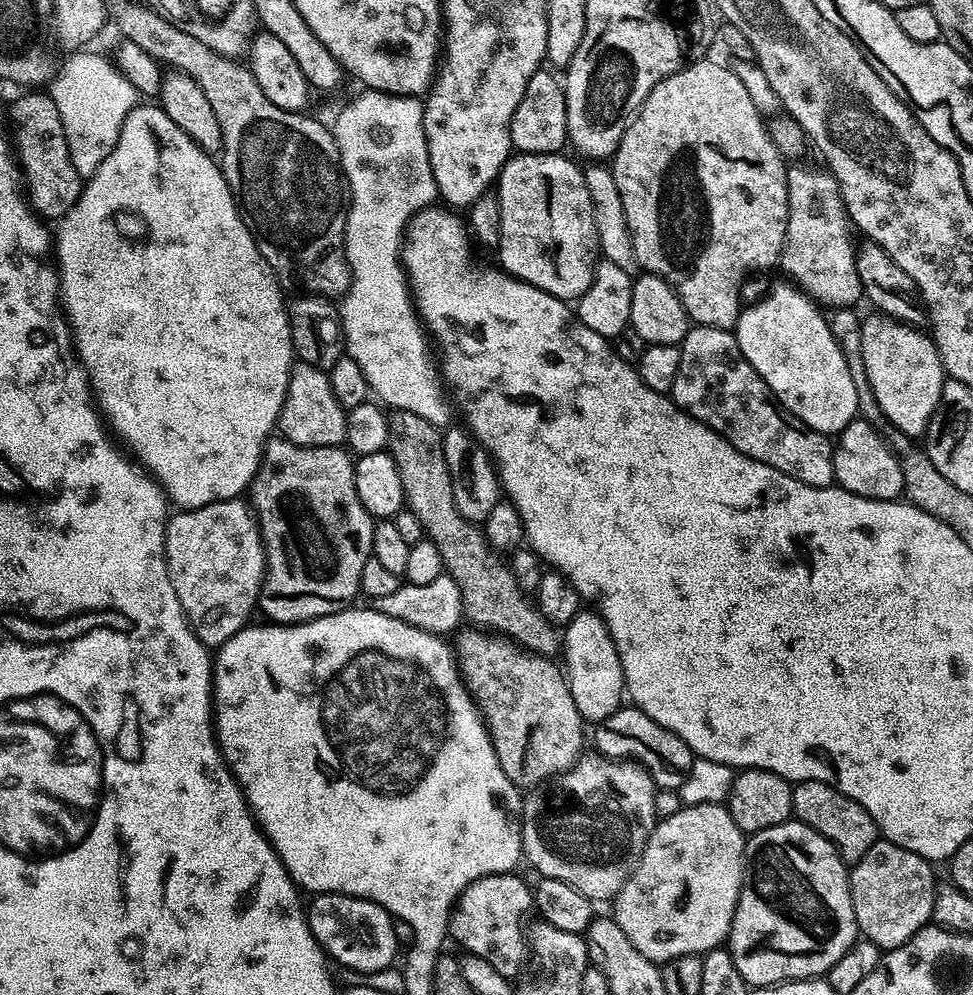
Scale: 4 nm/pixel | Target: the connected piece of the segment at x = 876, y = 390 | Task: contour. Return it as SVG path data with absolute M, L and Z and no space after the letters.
M872 316L860 325L862 334L862 362L866 366L866 378L870 390L880 408L881 417L889 420L904 436L923 437L928 430L937 406L940 404L942 386L946 379L944 365L940 363L940 354L936 351L935 343L927 335L919 336L912 326L905 326L895 319L884 316Z

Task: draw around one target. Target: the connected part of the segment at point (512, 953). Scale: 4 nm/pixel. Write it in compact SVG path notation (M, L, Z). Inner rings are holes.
M516 875L483 876L466 886L464 893L456 900L452 917L448 919L451 939L456 939L467 955L485 959L498 974L507 978L519 977L520 967L523 964L525 967L530 956L526 934L524 938L524 919L528 911L533 911L534 892L530 884Z

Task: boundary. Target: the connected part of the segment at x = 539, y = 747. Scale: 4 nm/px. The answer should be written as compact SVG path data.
M480 630L471 631L461 638L460 648L458 644L458 663L460 675L464 677L464 685L484 718L484 724L488 727L492 745L506 778L510 778L510 782L521 790L539 789L536 787L543 780L548 780L551 776L559 777L581 759L580 751L584 748L584 740L586 744L586 721L578 714L578 706L574 706L567 679L559 667L556 669L551 665L549 659L535 654L526 655L507 639L493 638Z

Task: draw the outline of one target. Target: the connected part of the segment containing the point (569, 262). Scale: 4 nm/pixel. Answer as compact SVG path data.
M521 152L509 156L494 185L494 199L500 205L499 267L521 284L542 290L556 300L575 302L592 287L597 275L598 245L592 203L586 190L581 165L559 152Z

